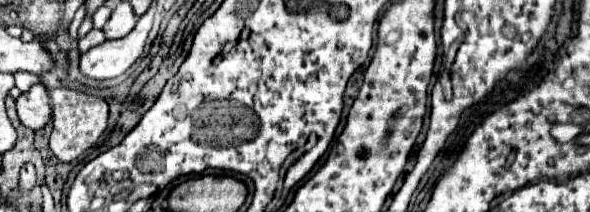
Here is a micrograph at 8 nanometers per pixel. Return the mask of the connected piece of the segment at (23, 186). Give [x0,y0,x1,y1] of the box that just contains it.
[18,164,36,192]

